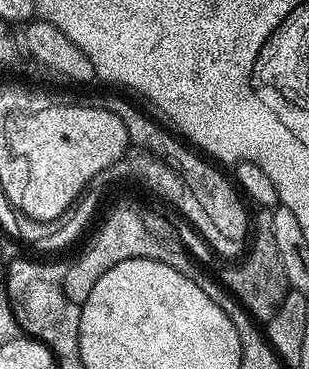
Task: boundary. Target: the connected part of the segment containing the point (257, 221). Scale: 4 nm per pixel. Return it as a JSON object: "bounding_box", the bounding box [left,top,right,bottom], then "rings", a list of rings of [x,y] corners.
{"bounding_box":[220,209,288,321],"rings":[[[258,209],[255,212],[252,215],[250,252],[246,256],[243,254],[235,267],[228,268],[222,277],[220,276],[220,283],[242,305],[249,316],[255,320],[259,319],[258,321],[265,321],[274,316],[280,301],[286,296],[288,284],[284,277],[284,264],[280,261],[280,252],[276,246],[276,236],[272,234],[273,210]]]}

